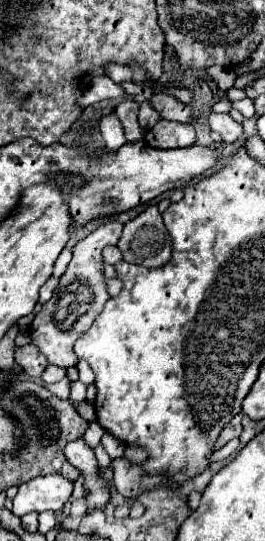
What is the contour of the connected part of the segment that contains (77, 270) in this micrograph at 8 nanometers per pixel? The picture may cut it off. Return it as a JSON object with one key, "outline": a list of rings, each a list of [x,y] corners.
{"outline":[[[109,220],[101,224],[93,234],[83,238],[73,248],[73,260],[67,266],[67,272],[61,276],[61,286],[53,292],[51,300],[43,304],[41,312],[35,316],[29,334],[33,338],[33,344],[43,352],[49,364],[55,366],[75,366],[77,356],[73,352],[75,340],[85,334],[97,314],[103,310],[109,294],[105,290],[105,276],[103,276],[103,258],[101,250],[109,244],[115,244],[121,236],[123,224],[119,220]]]}

